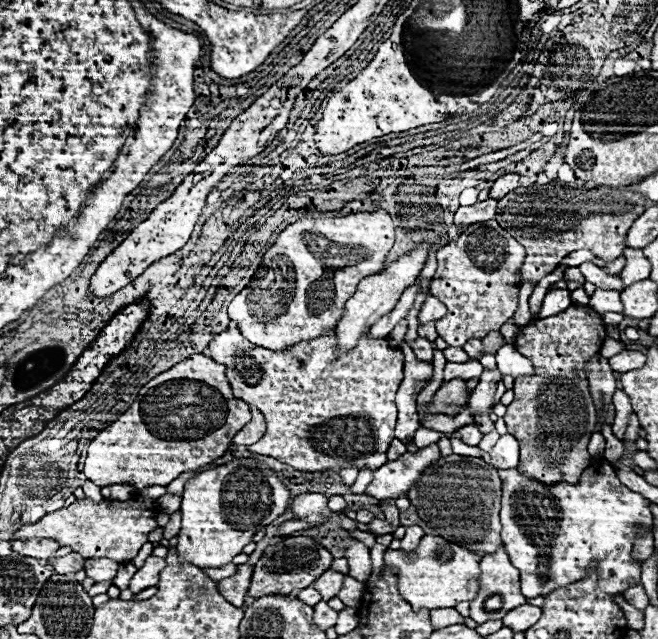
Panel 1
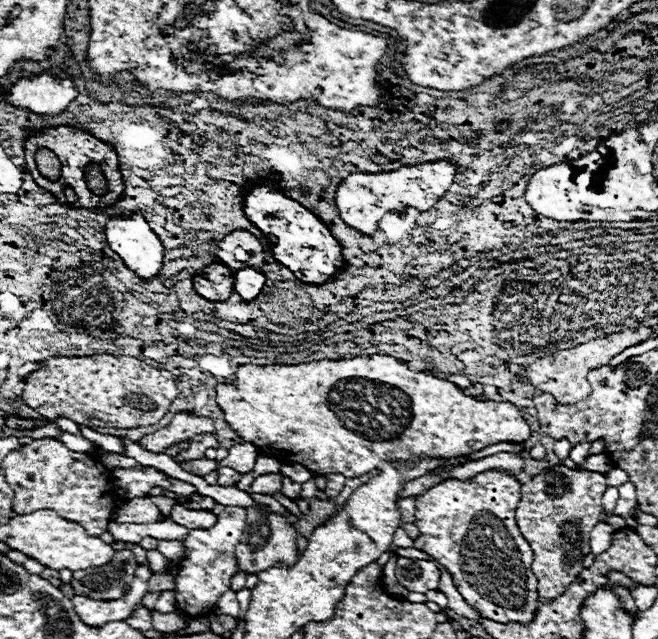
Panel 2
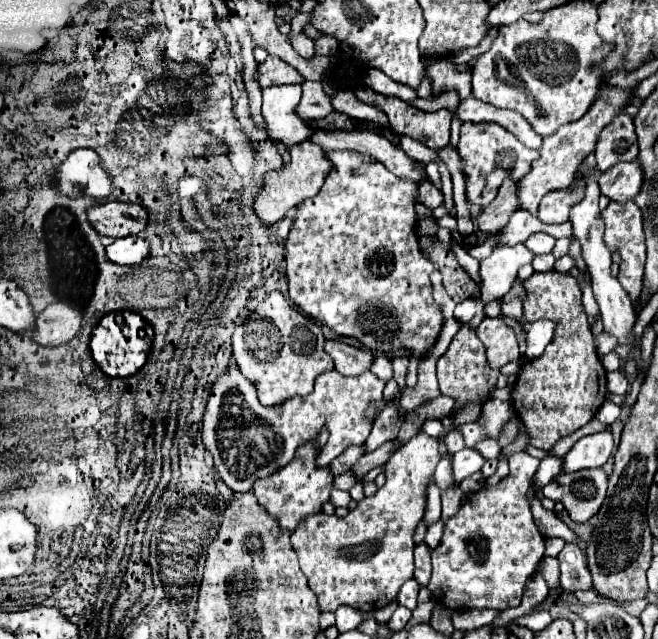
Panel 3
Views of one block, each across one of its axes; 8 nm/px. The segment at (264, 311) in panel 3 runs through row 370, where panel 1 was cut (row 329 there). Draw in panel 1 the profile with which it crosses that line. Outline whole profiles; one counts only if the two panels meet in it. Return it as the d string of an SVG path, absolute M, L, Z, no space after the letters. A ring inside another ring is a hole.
M386 210L354 212L340 218L300 218L294 224L288 224L264 252L262 264L250 284L228 304L228 316L240 326L244 338L268 350L284 350L294 346L294 342L318 338L336 326L346 300L354 294L358 282L384 268L394 238L394 222Z

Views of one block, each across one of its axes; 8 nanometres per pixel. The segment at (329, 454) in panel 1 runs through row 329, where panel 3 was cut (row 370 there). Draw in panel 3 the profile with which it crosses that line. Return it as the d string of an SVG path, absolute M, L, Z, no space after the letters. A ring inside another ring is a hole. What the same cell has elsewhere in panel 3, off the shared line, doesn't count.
M232 366L212 386L208 406L204 412L204 428L202 428L204 444L206 444L208 452L214 456L214 468L220 472L222 480L236 492L248 492L256 478L264 478L270 472L276 472L278 468L288 464L296 446L314 438L322 426L326 426L330 430L330 440L318 456L318 466L330 464L346 446L362 444L368 438L372 424L374 424L374 420L366 420L366 416L362 416L362 412L364 412L366 404L370 404L370 402L376 402L380 406L380 410L384 408L384 402L382 402L384 384L386 382L378 380L372 372L364 372L362 376L342 376L336 370L330 370L316 378L316 386L310 396L288 400L286 404L282 404L278 408L264 408L256 398L254 386L240 374L240 370L236 366Z

